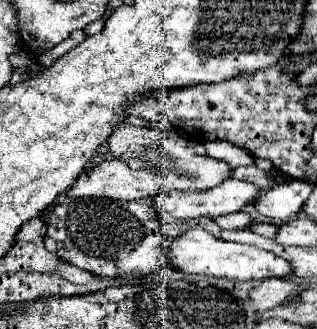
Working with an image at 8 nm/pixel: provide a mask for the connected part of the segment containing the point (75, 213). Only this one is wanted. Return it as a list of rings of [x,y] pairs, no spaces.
[[[83,198],[83,200],[73,200],[69,204],[57,204],[53,206],[53,210],[45,212],[43,218],[47,220],[47,236],[51,236],[57,242],[57,256],[97,276],[105,276],[105,278],[139,276],[139,274],[157,272],[161,266],[165,266],[165,250],[169,242],[161,232],[161,222],[153,210],[151,198],[143,198],[137,202]]]

